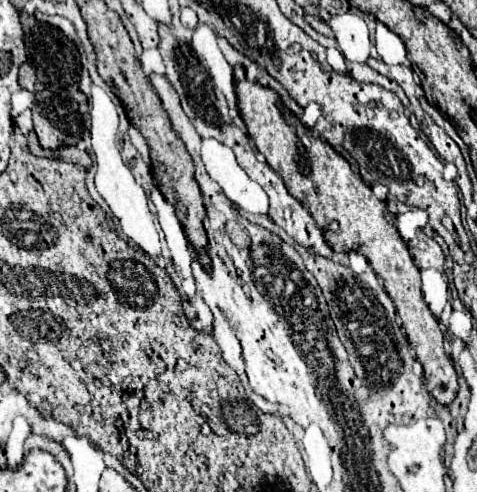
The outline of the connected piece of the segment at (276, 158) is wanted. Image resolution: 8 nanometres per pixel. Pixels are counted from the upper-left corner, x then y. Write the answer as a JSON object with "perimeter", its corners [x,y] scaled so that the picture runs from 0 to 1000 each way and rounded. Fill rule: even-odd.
{"perimeter":[[[507,163],[495,171],[499,224],[516,252],[520,276],[532,285],[541,309],[558,321],[579,354],[595,366],[604,390],[642,411],[654,443],[679,467],[679,488],[700,512],[755,512],[771,537],[784,545],[788,561],[805,569],[805,585],[818,598],[830,638],[843,650],[843,667],[855,679],[855,695],[872,715],[876,736],[889,748],[889,772],[897,797],[918,821],[943,825],[960,801],[960,760],[943,724],[931,711],[931,683],[922,654],[897,630],[885,606],[881,553],[855,516],[855,500],[839,484],[826,447],[830,439],[813,431],[809,415],[797,411],[776,378],[767,378],[751,350],[696,305],[692,293],[675,293],[671,280],[650,272],[616,232],[600,228],[574,183]]]}

